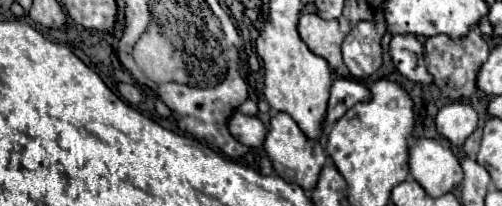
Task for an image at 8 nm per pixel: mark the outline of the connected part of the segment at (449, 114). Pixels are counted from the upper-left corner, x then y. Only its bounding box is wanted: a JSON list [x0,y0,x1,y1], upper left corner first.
[436,102,478,144]

